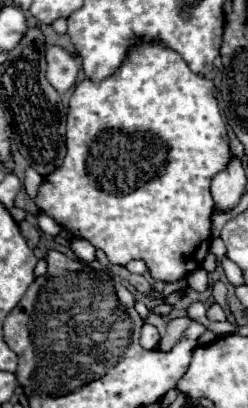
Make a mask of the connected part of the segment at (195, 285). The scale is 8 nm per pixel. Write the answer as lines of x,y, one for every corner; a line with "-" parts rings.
200,268
194,274
190,274
188,276
188,286
192,290
196,290
196,292
204,292
208,288
208,274
206,274
206,270

